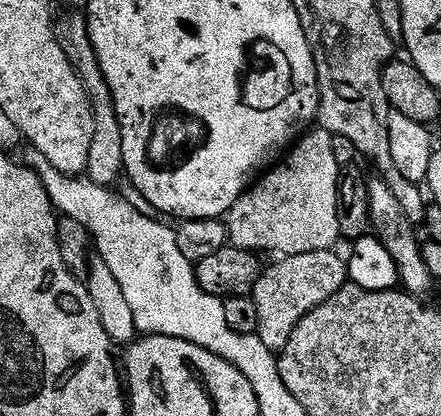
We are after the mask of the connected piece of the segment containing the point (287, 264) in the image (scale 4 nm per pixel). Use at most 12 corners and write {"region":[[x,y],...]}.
{"region":[[289,254],[260,273],[258,336],[276,352],[348,285],[344,255]]}

